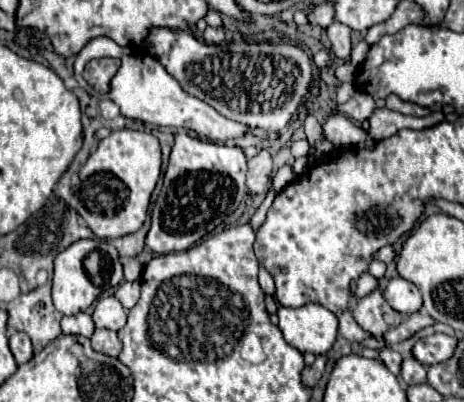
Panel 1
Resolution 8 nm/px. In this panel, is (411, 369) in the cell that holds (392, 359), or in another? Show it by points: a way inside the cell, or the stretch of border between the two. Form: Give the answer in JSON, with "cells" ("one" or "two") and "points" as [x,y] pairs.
{"cells":"two","points":[[399,376],[404,355]]}

